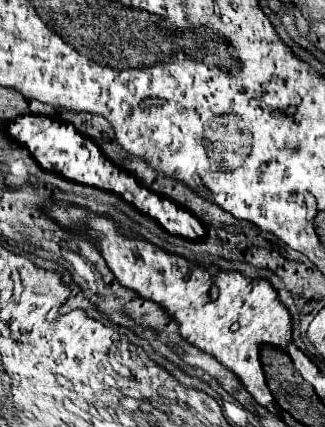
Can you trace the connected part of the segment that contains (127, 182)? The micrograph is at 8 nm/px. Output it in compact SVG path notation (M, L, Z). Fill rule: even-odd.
M23 115L13 119L5 131L19 147L29 151L29 155L43 171L53 171L81 185L121 195L123 201L133 205L139 213L151 217L169 235L177 235L189 241L199 241L207 235L205 225L193 213L189 213L185 207L177 207L177 203L169 203L169 199L161 199L161 195L153 195L153 191L145 191L145 187L141 187L137 179L133 179L133 175L117 171L117 167L113 167L109 159L103 159L101 151L97 151L97 145L91 139L85 139L85 135L81 135L75 127L69 127L69 123L61 123L59 119L51 119L45 115Z

